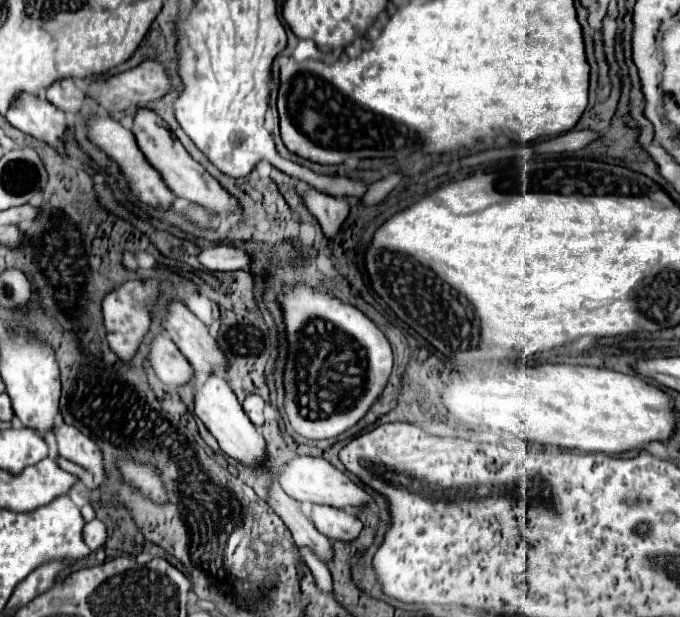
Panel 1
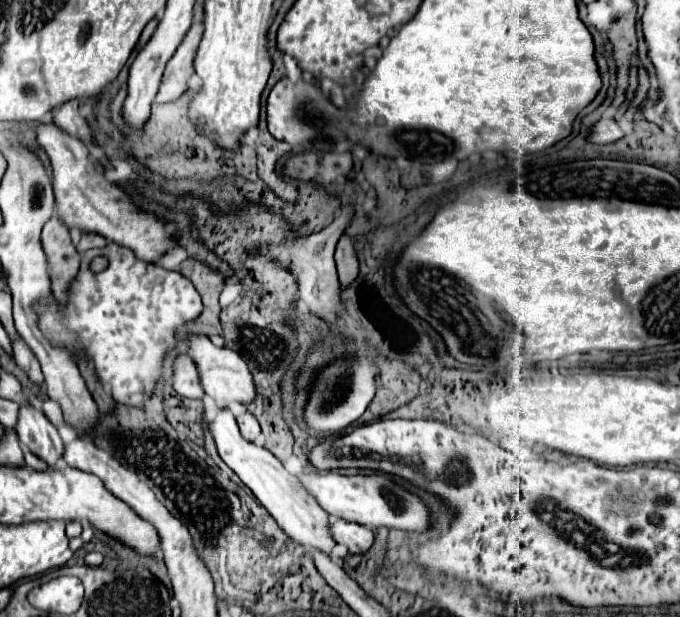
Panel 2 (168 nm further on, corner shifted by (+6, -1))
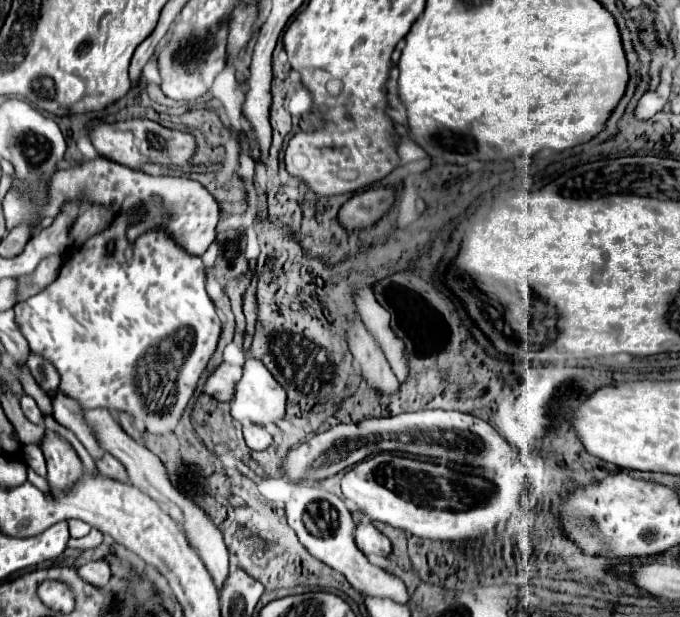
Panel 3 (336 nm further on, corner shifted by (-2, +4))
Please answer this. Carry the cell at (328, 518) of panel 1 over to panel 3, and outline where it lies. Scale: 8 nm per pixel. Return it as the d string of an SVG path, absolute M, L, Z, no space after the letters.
M359 524L355 528L355 542L365 556L373 554L373 556L387 558L391 554L389 538L383 536L373 524Z

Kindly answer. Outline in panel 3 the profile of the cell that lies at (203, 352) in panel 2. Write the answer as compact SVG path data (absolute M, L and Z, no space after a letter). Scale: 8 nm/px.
M247 358L243 364L243 378L237 384L235 398L231 400L231 416L239 422L255 422L259 426L275 426L285 416L285 404L287 404L287 392L283 386L271 376L271 372L265 370L265 366L259 360Z

